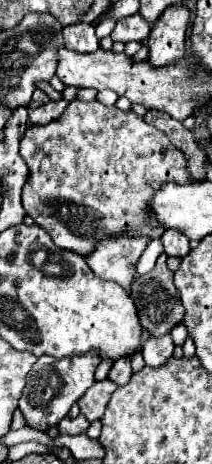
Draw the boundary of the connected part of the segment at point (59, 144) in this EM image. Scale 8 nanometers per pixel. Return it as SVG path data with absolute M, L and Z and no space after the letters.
M74 99L58 121L52 121L50 125L30 125L30 127L26 129L22 141L20 141L20 155L22 155L22 159L26 161L28 171L30 171L28 181L26 181L24 189L22 189L22 205L24 205L24 209L26 209L26 215L30 215L36 225L40 225L42 229L46 229L46 233L52 237L54 245L58 245L58 247L62 247L62 249L68 249L68 251L74 251L74 253L78 253L78 255L88 255L88 253L94 249L94 243L96 243L96 241L102 241L102 237L108 237L108 235L114 235L114 233L122 233L122 231L126 231L126 229L128 229L128 233L132 233L132 235L144 235L144 233L146 233L146 235L150 235L152 239L158 239L164 231L162 231L160 227L156 227L152 221L148 221L148 219L150 219L148 201L150 201L152 195L158 191L158 187L160 187L162 183L166 183L166 181L174 181L174 183L182 183L182 185L184 185L184 183L190 183L190 179L188 179L188 169L186 169L186 157L168 141L168 137L166 137L160 129L148 125L142 117L136 117L132 111L120 111L118 107L106 107L106 105L98 103L98 101L82 103L82 101L76 101L76 99Z

